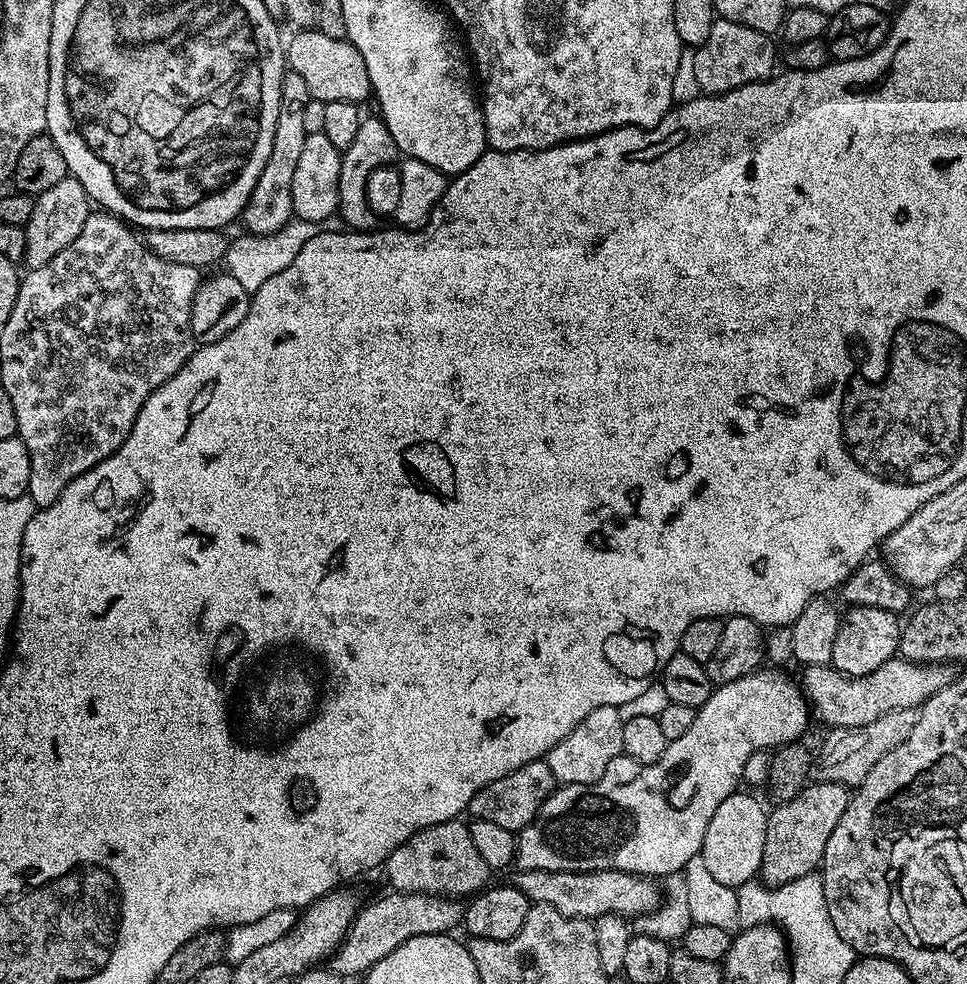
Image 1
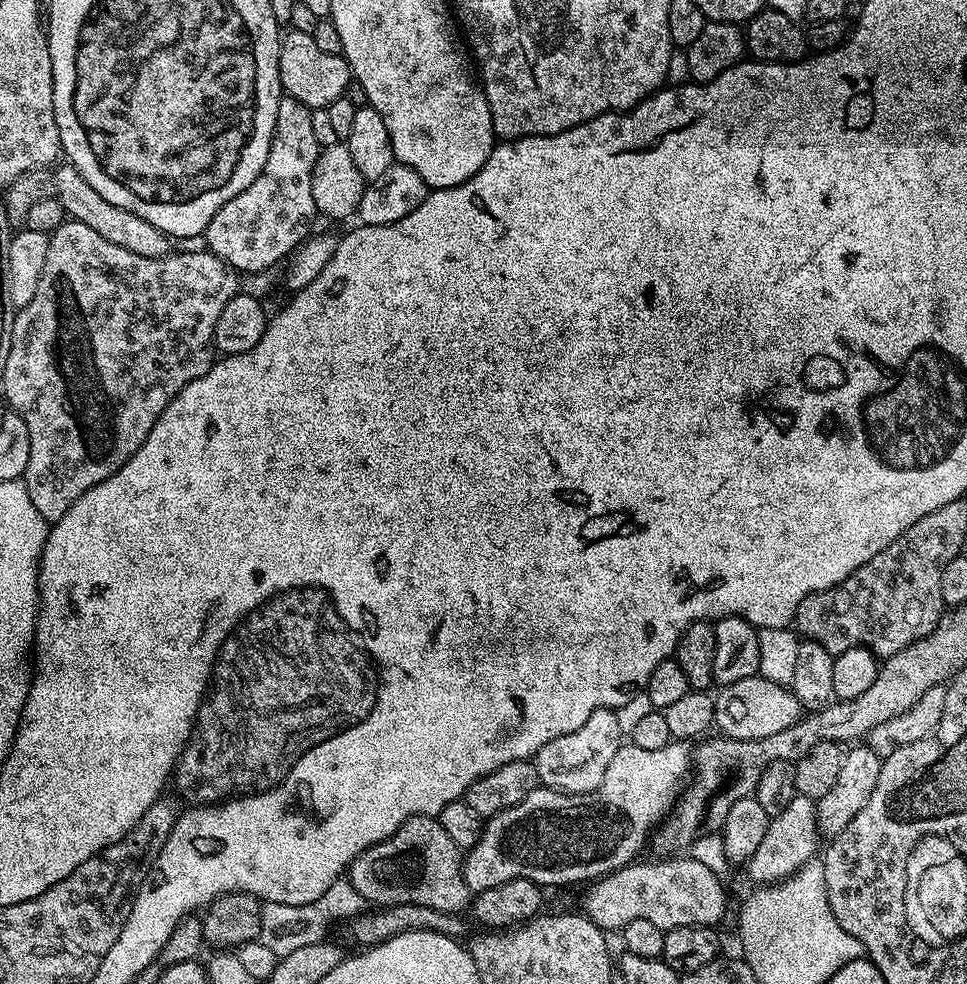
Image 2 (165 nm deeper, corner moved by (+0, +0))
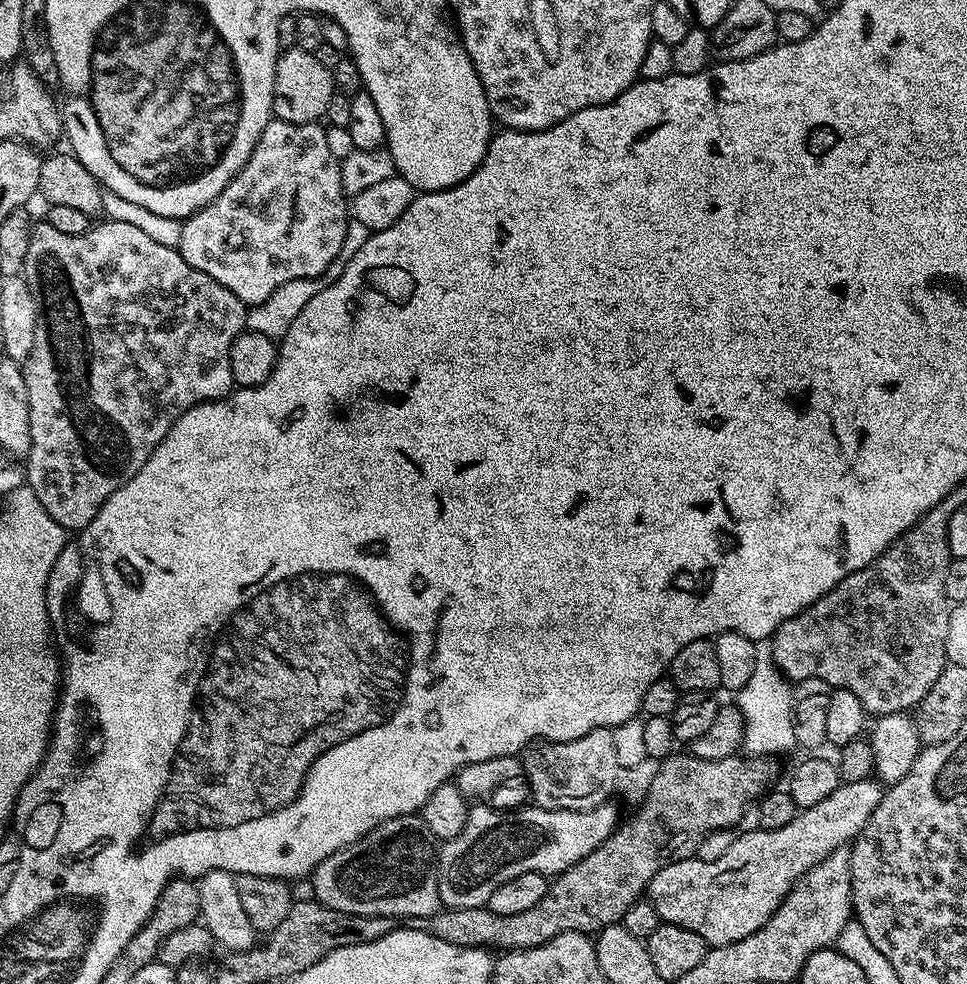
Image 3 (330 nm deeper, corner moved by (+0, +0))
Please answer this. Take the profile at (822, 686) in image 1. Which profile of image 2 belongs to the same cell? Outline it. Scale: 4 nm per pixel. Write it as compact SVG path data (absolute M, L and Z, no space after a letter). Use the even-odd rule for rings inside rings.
M754 675L750 678L742 678L742 682L725 684L719 689L720 693L715 693L716 702L716 722L715 727L720 728L719 735L730 740L757 740L766 738L770 734L778 734L782 730L787 730L801 720L802 705L800 699L792 693L791 687L770 682L762 675Z

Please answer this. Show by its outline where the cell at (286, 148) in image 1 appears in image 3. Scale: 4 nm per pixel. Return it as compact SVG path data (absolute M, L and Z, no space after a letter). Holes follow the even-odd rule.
M273 118L262 130L246 166L238 170L226 190L181 223L179 249L190 267L210 274L214 282L222 282L230 294L251 306L266 302L286 282L323 277L336 255L343 253L349 219L350 204L342 190L340 166L330 154L324 128L319 123L295 124Z

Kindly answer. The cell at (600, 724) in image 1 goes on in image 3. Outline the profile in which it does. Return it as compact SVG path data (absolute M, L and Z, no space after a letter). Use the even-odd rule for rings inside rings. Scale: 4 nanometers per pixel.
M595 728L590 734L582 734L582 738L574 738L570 742L538 739L527 744L522 753L524 766L523 779L528 780L528 788L532 791L535 807L550 810L590 810L605 803L608 796L616 788L616 779L622 775L614 748L614 732L611 728Z

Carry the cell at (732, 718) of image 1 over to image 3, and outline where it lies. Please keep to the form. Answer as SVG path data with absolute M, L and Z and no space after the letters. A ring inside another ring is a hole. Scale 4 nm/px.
M476 802L468 809L466 826L458 838L439 845L436 857L436 885L444 908L483 908L490 894L502 882L518 874L537 872L555 878L570 866L582 862L612 837L618 827L612 802L590 810L550 810L520 808L517 812L499 812Z

